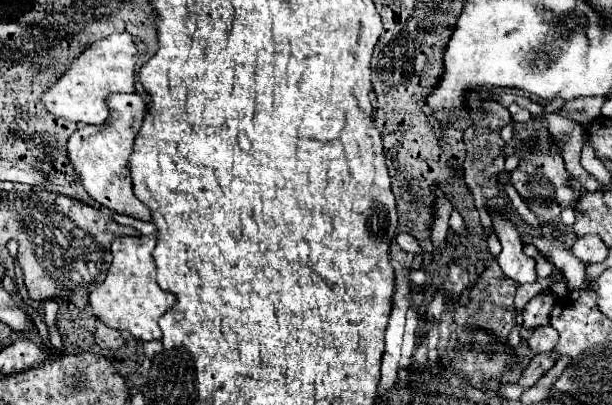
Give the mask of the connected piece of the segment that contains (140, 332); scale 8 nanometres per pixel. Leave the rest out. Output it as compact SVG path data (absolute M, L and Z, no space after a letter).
M156 232L149 235L137 236L121 236L113 242L111 246L111 252L113 252L113 262L111 262L111 268L107 272L107 278L101 286L95 288L95 292L91 292L89 296L89 306L95 314L95 318L99 318L105 326L109 328L115 328L115 330L125 330L129 332L131 336L139 338L139 340L159 340L161 338L161 328L157 324L157 320L167 312L171 310L171 306L175 304L175 296L161 290L157 280L155 280L155 262L153 262L152 252L157 243Z

